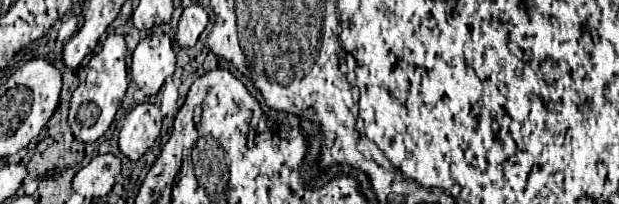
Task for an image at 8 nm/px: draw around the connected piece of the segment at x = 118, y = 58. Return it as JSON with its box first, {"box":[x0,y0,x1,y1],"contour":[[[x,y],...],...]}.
{"box":[69,35,127,141],"contour":[[[109,35],[105,43],[101,45],[101,51],[91,57],[87,63],[85,77],[79,73],[79,87],[75,89],[71,103],[69,103],[69,127],[77,141],[97,141],[103,137],[103,133],[109,129],[109,125],[115,119],[115,113],[123,101],[123,95],[127,91],[127,65],[125,65],[125,39],[121,35]]]}

